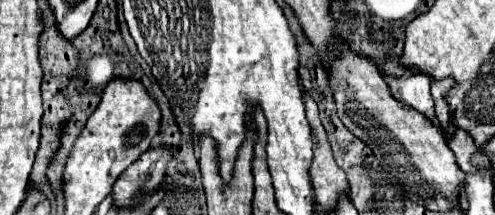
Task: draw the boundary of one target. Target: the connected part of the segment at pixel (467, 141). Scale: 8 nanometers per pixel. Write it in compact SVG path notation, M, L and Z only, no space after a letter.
M455 129L455 133L443 133L447 137L447 145L451 147L451 151L455 153L455 159L457 159L457 165L461 171L469 173L471 171L471 155L475 153L475 145L473 145L473 139L467 131L463 129Z

